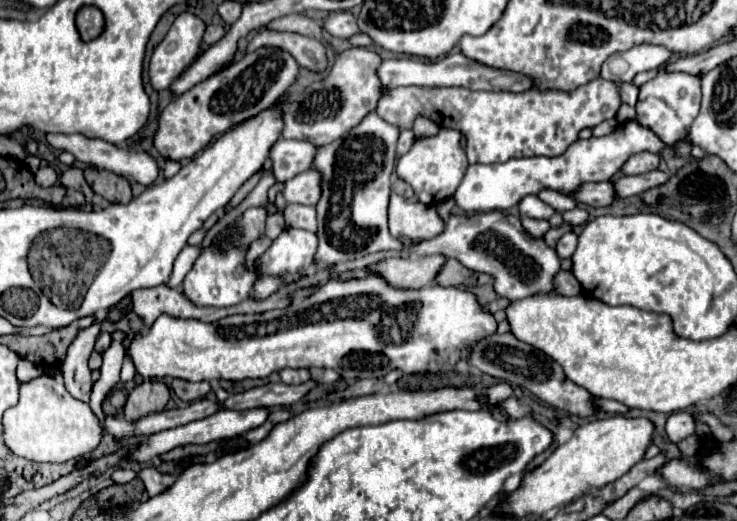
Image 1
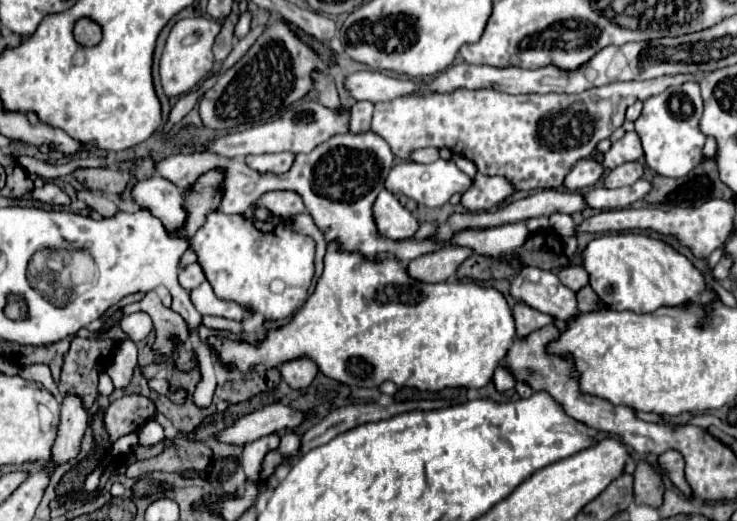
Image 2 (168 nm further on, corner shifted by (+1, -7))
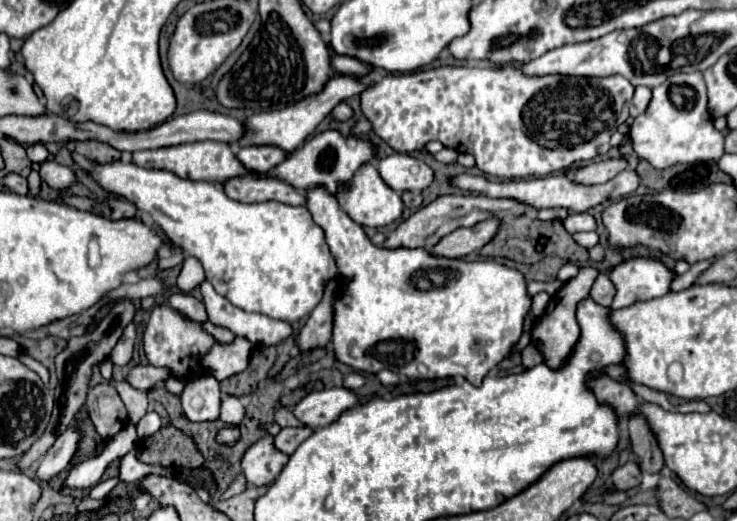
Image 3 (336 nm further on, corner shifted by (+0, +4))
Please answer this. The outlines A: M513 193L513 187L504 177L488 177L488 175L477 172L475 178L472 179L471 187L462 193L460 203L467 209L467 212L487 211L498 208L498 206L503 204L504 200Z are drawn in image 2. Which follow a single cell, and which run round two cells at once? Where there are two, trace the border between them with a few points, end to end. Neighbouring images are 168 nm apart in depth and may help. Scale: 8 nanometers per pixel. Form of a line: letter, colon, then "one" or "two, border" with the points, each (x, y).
A: one

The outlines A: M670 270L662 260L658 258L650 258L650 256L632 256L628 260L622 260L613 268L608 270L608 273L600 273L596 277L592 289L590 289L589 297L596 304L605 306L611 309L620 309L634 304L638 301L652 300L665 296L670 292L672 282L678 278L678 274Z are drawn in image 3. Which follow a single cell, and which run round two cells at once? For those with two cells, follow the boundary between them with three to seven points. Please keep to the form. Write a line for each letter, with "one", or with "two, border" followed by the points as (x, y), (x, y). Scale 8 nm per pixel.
A: two, border (607, 274), (607, 278), (615, 289), (611, 306)

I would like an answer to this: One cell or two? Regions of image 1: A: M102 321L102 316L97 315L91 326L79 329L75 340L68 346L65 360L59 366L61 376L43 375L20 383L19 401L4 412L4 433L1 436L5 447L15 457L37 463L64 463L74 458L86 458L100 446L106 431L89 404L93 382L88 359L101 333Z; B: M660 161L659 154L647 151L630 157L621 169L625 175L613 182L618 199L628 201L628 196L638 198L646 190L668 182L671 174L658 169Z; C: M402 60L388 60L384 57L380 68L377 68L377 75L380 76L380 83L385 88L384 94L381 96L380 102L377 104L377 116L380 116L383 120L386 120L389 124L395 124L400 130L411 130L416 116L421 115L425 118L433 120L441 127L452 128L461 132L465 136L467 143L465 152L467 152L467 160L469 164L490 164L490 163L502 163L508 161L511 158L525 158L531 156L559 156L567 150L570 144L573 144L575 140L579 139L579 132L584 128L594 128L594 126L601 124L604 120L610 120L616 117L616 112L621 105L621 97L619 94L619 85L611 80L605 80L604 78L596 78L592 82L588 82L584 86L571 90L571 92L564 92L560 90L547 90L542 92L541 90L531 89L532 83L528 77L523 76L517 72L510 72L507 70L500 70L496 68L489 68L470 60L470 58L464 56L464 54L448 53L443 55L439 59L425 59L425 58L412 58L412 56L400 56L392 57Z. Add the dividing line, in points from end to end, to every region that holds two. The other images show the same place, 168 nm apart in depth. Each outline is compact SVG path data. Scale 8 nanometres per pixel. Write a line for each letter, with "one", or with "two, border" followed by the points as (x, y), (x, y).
A: two, border (60, 376), (65, 389), (70, 394), (88, 403)
B: two, border (657, 169), (654, 168), (642, 173), (625, 175)
C: two, border (385, 89), (407, 85), (460, 86), (487, 91), (505, 90), (514, 92), (530, 89)

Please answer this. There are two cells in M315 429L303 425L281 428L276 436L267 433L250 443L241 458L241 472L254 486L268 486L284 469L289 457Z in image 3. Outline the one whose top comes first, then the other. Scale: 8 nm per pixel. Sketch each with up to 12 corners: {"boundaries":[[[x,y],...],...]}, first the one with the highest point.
{"boundaries":[[[308,425],[281,428],[276,448],[290,457],[314,432]],[[267,433],[250,443],[241,472],[268,486],[289,462]]]}

